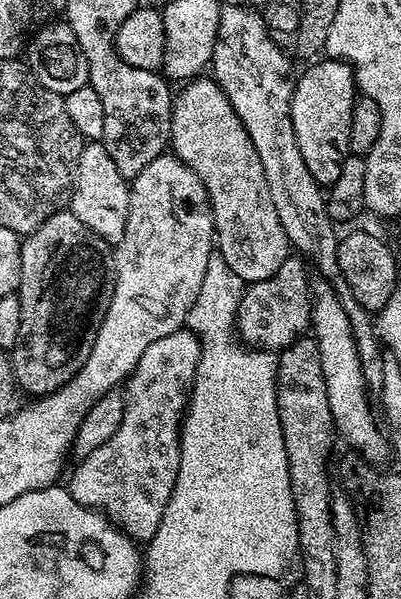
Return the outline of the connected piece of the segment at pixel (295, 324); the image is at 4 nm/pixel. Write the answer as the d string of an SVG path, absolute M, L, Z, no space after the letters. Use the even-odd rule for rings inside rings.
M291 254L271 278L263 278L244 289L235 329L246 345L277 354L310 331L311 276L305 273L305 266L300 255Z

